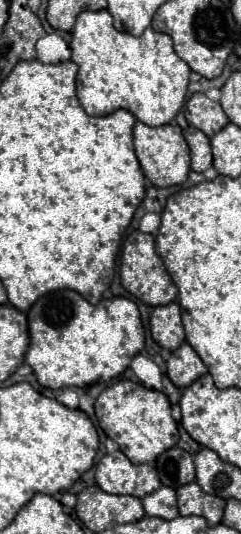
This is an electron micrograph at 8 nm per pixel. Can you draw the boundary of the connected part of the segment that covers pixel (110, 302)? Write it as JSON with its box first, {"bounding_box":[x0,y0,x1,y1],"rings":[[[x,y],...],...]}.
{"bounding_box":[25,289,145,389],"rings":[[[71,289],[53,291],[37,299],[37,303],[29,309],[27,319],[29,319],[31,343],[25,361],[35,371],[37,381],[49,389],[85,387],[97,381],[111,381],[129,367],[133,355],[137,355],[145,345],[145,331],[139,317],[139,309],[135,301],[127,297],[109,297],[97,305],[91,305],[77,291]]]}

